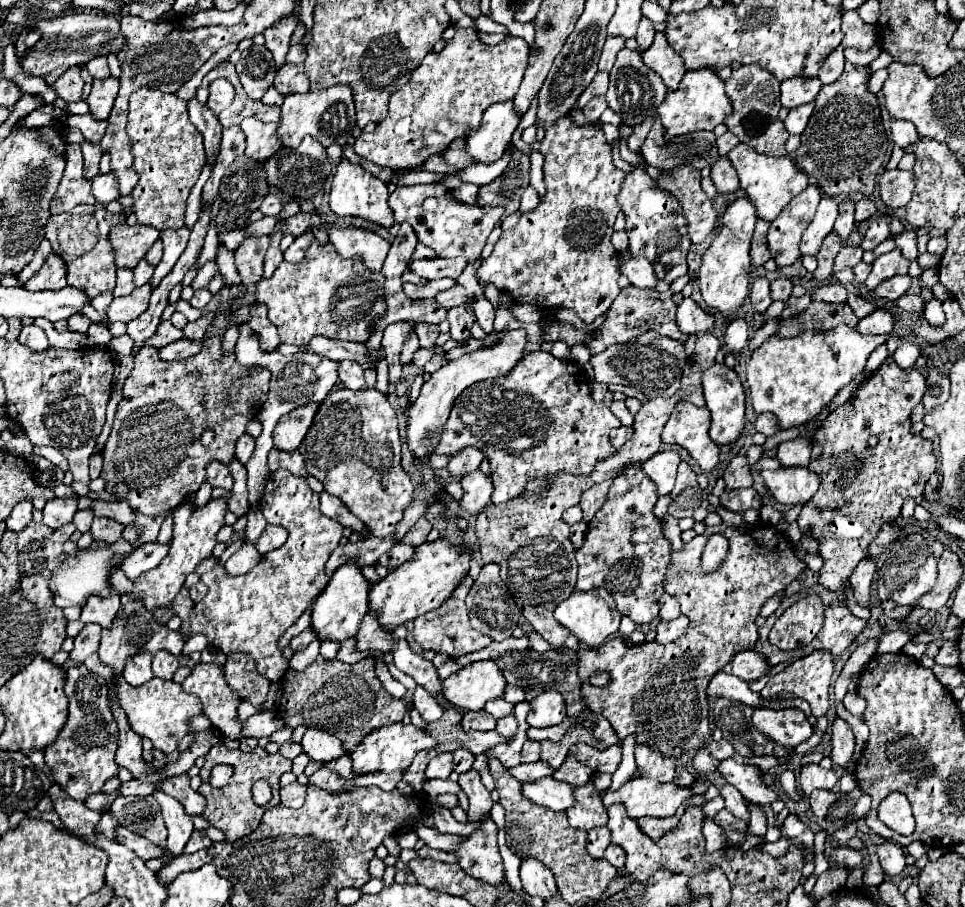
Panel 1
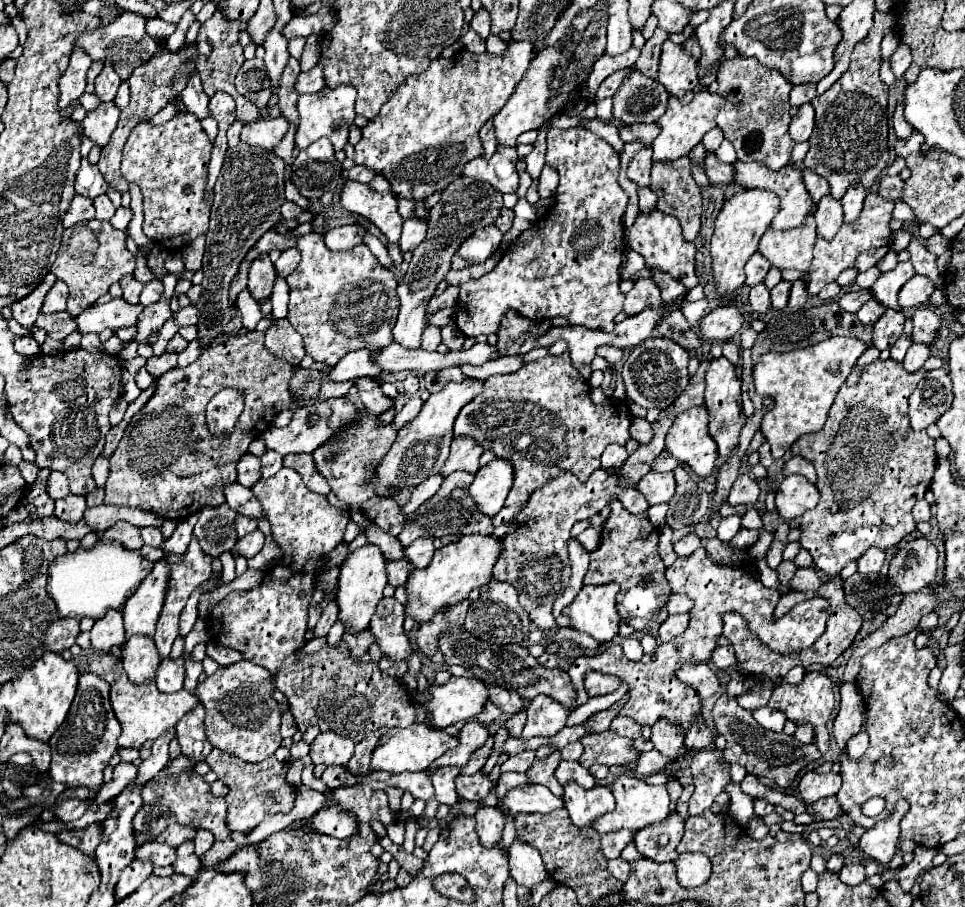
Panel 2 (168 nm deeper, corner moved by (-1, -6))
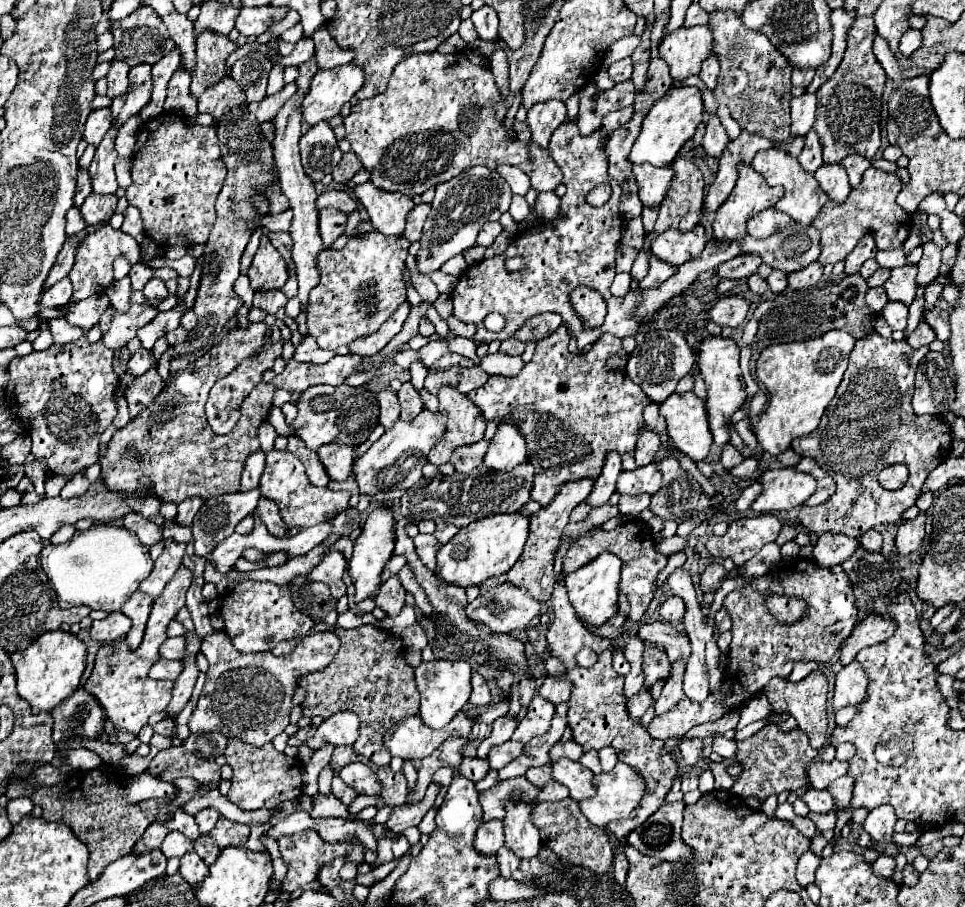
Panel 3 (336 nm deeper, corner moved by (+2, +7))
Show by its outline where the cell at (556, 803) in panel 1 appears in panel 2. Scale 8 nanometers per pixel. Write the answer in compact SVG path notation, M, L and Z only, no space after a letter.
M518 785L510 789L498 805L498 809L510 817L520 813L550 813L562 807L564 801L544 785Z

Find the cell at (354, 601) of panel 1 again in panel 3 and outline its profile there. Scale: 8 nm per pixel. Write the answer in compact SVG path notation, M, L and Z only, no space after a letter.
M377 508L369 514L359 538L355 540L355 548L353 548L353 556L347 562L347 574L353 580L355 586L355 602L361 602L365 598L373 598L381 586L381 572L385 568L385 564L389 562L391 554L393 554L393 514L389 508Z

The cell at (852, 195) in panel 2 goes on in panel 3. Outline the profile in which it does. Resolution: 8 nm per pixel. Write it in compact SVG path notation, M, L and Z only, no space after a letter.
M849 156L849 158L845 158L845 162L841 162L841 164L843 164L845 170L847 170L851 188L857 188L857 186L859 186L863 172L871 166L871 162L869 162L867 158L857 158L857 156Z

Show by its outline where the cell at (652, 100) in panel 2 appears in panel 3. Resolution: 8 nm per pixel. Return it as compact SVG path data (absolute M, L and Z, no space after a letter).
M633 80L615 84L611 90L605 90L605 92L601 92L595 86L583 86L579 96L581 96L581 108L579 108L577 126L581 134L591 134L601 126L601 120L605 114L633 104L635 86L633 86Z

